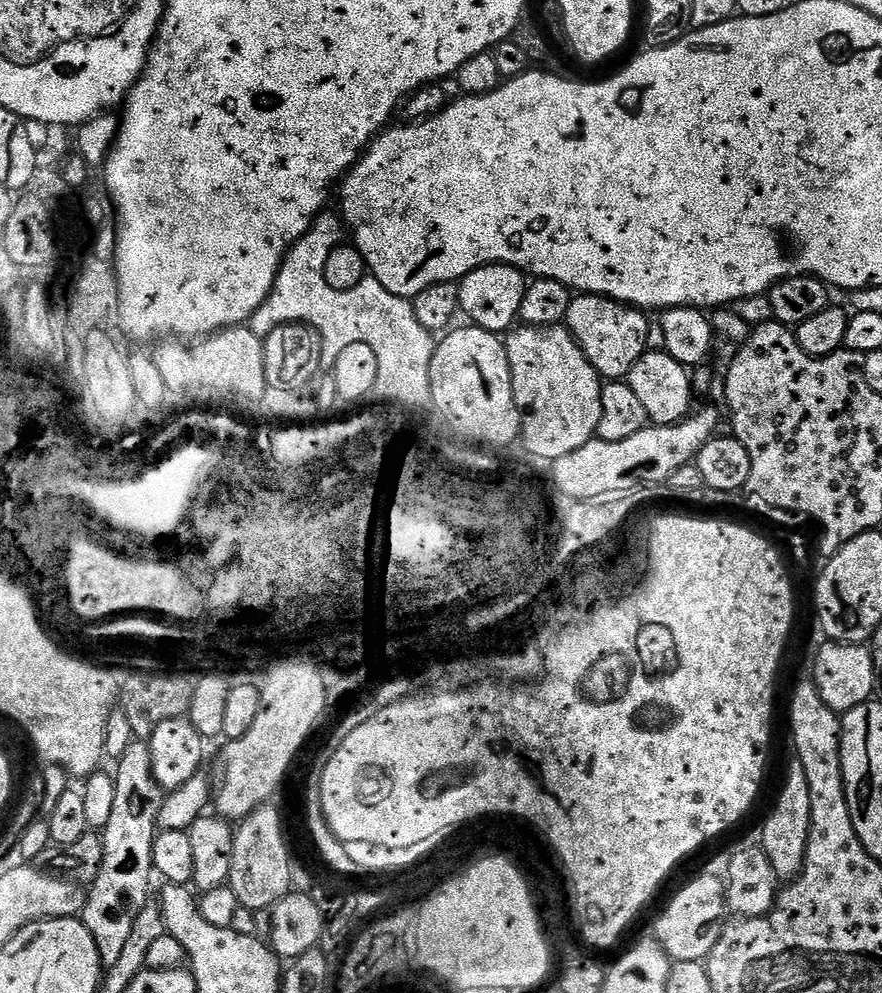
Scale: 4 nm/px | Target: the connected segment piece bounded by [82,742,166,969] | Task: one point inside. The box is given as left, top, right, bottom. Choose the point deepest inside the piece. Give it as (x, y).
(120, 892)

